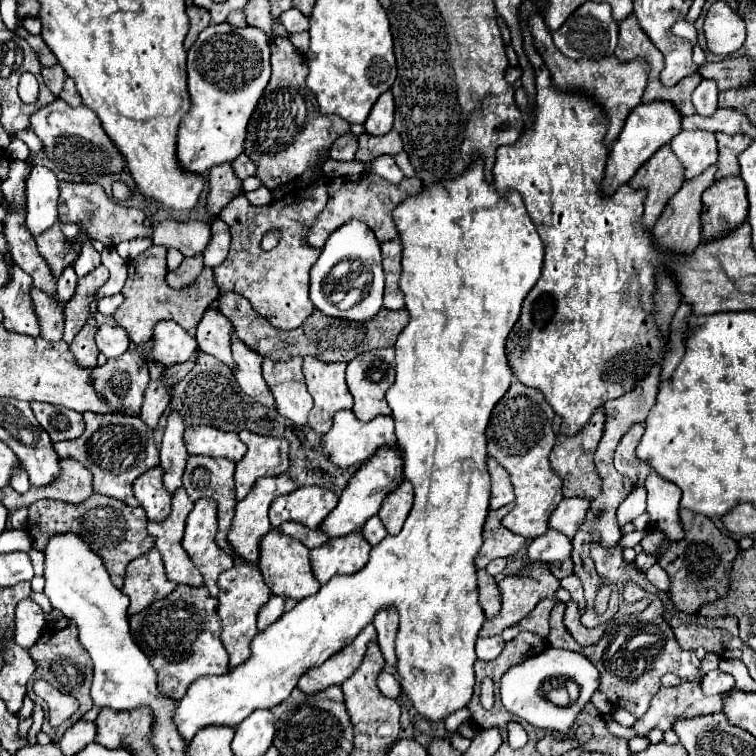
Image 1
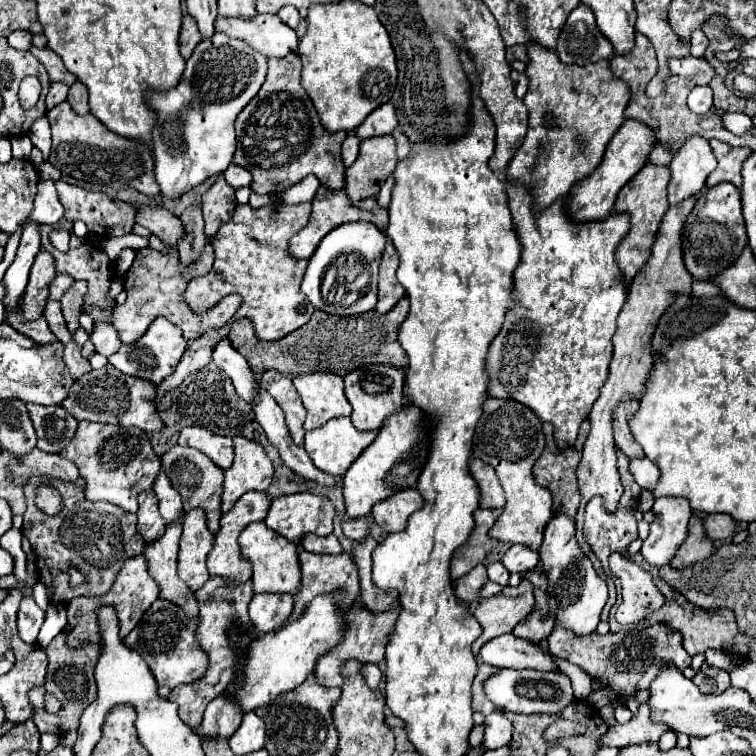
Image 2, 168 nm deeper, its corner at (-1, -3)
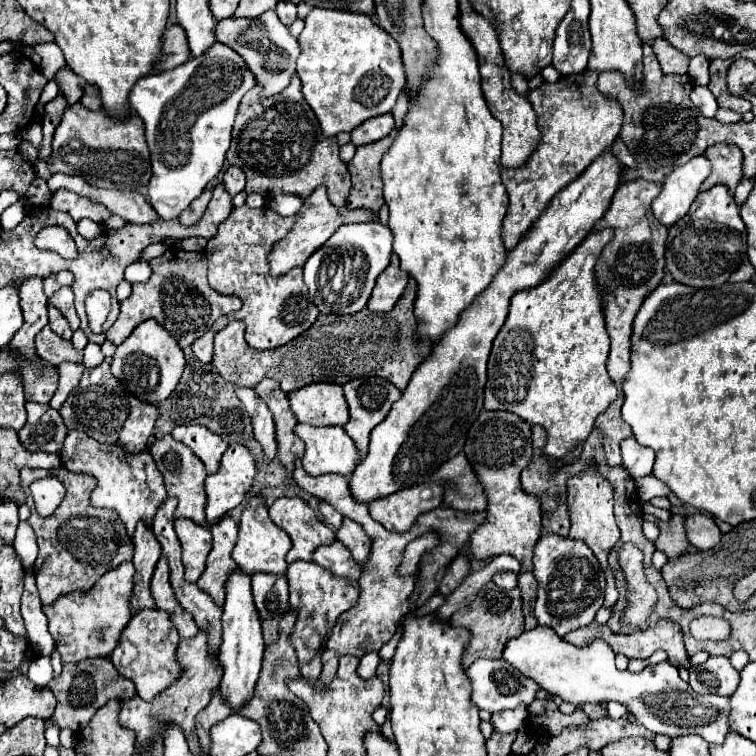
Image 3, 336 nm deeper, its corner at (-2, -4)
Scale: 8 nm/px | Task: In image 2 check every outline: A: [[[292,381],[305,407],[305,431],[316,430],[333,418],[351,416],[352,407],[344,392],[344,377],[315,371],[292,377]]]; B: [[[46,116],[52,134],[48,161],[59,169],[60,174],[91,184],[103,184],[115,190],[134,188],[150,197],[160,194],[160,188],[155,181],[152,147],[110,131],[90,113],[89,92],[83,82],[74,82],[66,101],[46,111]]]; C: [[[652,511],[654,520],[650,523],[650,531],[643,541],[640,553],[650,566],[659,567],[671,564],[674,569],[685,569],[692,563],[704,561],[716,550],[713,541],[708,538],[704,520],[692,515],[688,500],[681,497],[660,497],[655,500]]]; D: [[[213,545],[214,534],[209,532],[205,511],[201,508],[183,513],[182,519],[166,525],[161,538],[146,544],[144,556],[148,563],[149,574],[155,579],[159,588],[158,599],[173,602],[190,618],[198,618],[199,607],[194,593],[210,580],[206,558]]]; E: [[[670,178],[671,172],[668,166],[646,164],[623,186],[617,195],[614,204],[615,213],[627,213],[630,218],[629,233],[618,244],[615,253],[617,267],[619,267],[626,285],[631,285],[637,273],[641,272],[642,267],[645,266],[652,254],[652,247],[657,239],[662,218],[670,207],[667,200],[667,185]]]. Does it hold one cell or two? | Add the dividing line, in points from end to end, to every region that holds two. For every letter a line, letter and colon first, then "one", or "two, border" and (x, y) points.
A: one
B: two, border (66, 100), (79, 114), (89, 113)
C: two, border (691, 514), (687, 522), (687, 534), (670, 562)
D: two, border (183, 518), (178, 542), (176, 572), (193, 593)
E: one

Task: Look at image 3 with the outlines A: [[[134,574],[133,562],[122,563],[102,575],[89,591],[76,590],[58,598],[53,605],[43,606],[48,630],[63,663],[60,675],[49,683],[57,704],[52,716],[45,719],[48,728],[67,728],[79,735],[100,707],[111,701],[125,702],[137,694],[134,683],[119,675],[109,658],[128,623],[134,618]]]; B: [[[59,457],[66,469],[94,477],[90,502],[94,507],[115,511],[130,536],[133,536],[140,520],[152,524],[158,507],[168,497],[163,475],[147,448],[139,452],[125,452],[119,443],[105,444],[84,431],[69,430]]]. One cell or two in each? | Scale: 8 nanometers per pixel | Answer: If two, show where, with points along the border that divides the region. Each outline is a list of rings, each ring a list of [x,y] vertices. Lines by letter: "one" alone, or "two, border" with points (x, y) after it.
A: two, border (108, 657), (86, 657), (76, 662), (65, 662), (63, 664)
B: one

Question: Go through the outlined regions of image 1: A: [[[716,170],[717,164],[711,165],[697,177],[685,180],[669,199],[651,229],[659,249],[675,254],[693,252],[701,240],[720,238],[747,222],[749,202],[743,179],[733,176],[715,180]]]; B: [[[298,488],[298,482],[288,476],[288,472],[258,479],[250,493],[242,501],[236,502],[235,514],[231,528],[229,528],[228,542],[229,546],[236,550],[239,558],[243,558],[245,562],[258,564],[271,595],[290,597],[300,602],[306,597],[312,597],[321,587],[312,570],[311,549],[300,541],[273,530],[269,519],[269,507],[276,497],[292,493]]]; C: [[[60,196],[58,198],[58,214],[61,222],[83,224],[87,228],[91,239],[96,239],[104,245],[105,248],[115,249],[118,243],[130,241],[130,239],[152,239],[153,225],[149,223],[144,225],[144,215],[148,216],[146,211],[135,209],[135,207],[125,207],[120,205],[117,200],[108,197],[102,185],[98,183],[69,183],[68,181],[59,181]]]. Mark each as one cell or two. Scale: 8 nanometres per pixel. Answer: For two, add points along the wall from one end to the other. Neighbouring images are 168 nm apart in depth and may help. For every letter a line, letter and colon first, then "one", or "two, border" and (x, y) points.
A: two, border (715, 180), (703, 191), (700, 197), (702, 204), (701, 239)
B: two, border (272, 530), (259, 541), (259, 557), (257, 562)
C: one

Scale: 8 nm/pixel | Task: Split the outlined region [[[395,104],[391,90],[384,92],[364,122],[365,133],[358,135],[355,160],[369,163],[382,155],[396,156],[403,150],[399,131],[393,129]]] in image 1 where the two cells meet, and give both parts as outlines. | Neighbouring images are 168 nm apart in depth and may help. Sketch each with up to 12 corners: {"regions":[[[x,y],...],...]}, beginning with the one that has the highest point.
{"regions":[[[384,92],[364,122],[366,132],[385,135],[393,128],[395,104]],[[399,131],[358,135],[355,160],[369,163],[403,150]]]}

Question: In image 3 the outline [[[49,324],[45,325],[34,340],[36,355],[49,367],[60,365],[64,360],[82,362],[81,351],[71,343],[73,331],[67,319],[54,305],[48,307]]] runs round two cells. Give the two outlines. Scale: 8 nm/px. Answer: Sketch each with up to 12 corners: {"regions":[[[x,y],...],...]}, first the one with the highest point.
{"regions":[[[49,305],[49,326],[54,334],[71,340],[73,331],[67,319],[54,305]],[[45,325],[34,340],[36,355],[49,367],[82,362],[71,340]]]}

